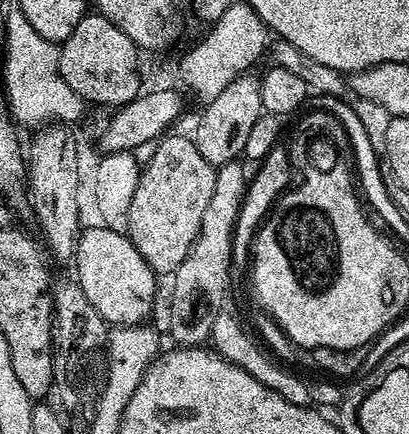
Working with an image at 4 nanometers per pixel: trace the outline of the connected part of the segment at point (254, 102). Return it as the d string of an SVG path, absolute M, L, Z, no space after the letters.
M251 75L233 79L233 83L229 83L229 87L221 91L221 95L217 95L217 99L206 102L202 109L199 126L193 132L197 151L201 151L201 159L218 167L242 158L245 139L249 139L250 129L264 114L258 80L254 76L251 78Z

